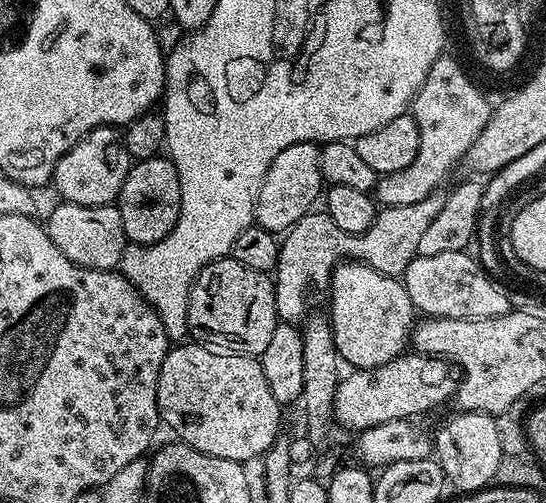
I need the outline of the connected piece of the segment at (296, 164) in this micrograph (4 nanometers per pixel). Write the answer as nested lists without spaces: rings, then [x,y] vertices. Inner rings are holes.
[[[313,142],[289,144],[281,152],[277,152],[277,160],[265,172],[265,180],[261,184],[261,192],[255,201],[255,222],[270,234],[279,236],[291,229],[306,214],[312,213],[315,201],[320,201],[324,193],[325,183],[319,167],[319,146]]]

